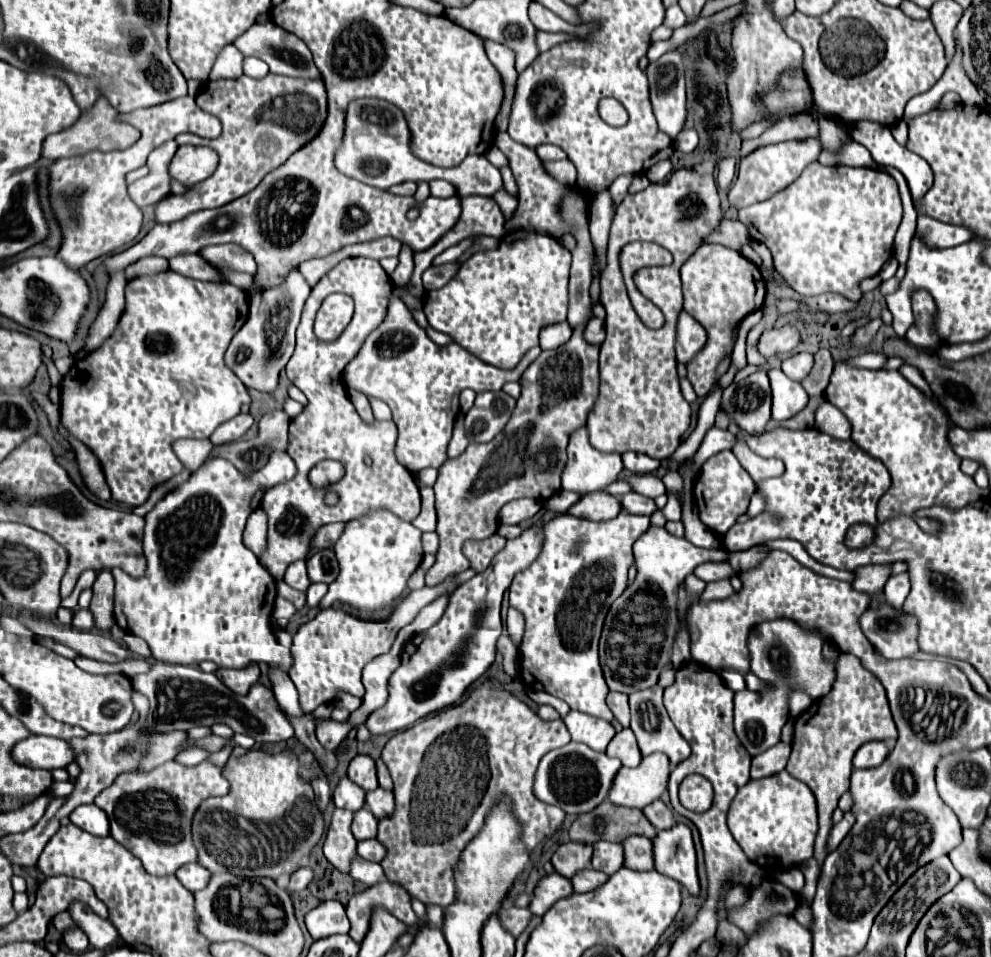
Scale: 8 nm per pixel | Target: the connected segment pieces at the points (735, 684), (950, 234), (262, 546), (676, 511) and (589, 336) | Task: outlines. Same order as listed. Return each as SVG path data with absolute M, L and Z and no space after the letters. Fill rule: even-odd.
M720 669L718 673L720 673L720 677L726 681L726 685L732 691L744 691L746 689L746 681L744 681L744 677L738 671L734 671L734 669Z
M918 215L918 231L934 247L956 247L968 239L974 239L974 231L968 227L940 223L928 215Z
M262 509L253 511L243 532L243 542L258 557L262 557L264 551L266 551L266 543L268 543L267 532L267 515Z
M668 493L668 503L666 503L666 507L662 509L662 513L664 513L666 521L680 521L680 517L682 517L682 509L680 509L678 499L676 499L672 493Z
M593 317L584 329L584 339L586 339L590 345L602 345L605 337L604 321Z

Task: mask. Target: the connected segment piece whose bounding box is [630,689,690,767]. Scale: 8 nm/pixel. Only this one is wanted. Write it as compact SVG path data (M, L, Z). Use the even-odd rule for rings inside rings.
M644 689L630 695L630 711L632 711L630 729L638 739L638 747L642 755L652 755L656 751L662 751L668 755L674 767L690 755L690 745L688 741L682 739L682 735L676 731L674 723L670 721L666 707L662 705L662 691L664 689ZM646 703L652 703L658 713L656 727L652 727L650 723L644 723L644 711L648 709Z

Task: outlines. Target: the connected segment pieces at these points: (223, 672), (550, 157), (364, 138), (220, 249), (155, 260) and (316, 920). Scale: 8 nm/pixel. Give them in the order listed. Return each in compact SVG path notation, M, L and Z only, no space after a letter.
M248 665L246 669L218 669L216 675L230 687L230 691L238 695L246 695L250 687L258 681L260 669L258 665Z
M540 145L536 147L536 155L542 159L542 161L558 161L558 159L566 159L566 153L556 147L556 145Z
M380 99L354 101L348 107L344 143L336 153L336 167L344 175L378 189L390 189L392 185L404 181L418 183L418 181L442 179L444 177L442 167L430 165L412 153L410 137L412 135L408 129L408 121L404 119L404 113L396 109L392 103Z
M236 243L208 245L204 251L200 251L200 255L216 267L232 267L236 271L246 271L250 275L256 275L256 271L258 271L254 257Z
M146 257L146 259L140 259L136 261L134 265L130 265L126 269L126 277L128 279L134 279L134 277L140 277L140 275L154 275L154 273L160 273L160 271L168 271L168 261L166 259L160 259L160 257Z
M322 901L316 909L312 909L306 915L306 927L312 935L312 939L330 937L336 933L348 933L350 923L344 911L344 905L340 901Z

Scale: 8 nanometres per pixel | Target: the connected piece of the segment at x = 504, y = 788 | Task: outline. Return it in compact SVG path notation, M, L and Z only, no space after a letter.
M488 681L474 689L458 707L442 709L440 713L418 721L414 727L396 733L382 749L382 761L394 781L396 811L392 817L380 819L376 835L376 839L388 849L388 855L382 861L386 879L404 885L410 895L420 899L424 905L452 905L456 901L454 867L462 849L476 837L476 833L480 833L486 817L504 797L510 799L510 811L522 827L520 839L530 853L540 841L548 839L566 817L560 807L542 803L532 793L532 781L540 759L550 749L564 747L566 743L570 743L570 733L562 719L542 721L518 697L504 693L500 689L500 681Z

